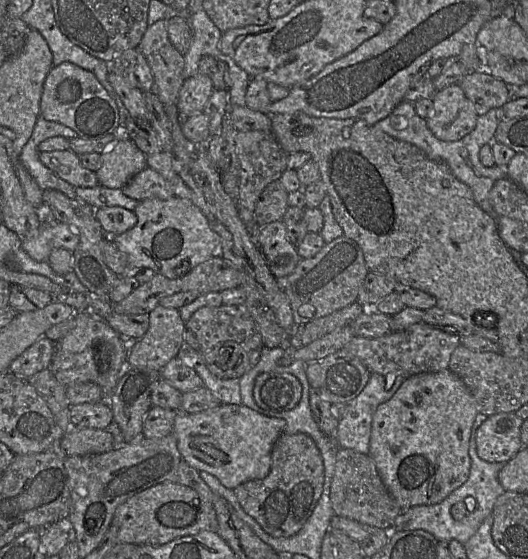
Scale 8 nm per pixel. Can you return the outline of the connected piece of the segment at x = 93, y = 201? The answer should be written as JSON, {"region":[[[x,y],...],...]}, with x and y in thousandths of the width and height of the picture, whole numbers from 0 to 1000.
{"region":[[[186,331],[172,336],[144,335],[144,354],[172,370],[214,370],[227,369],[254,377],[265,360],[246,354],[235,347],[231,336],[206,336]]]}

